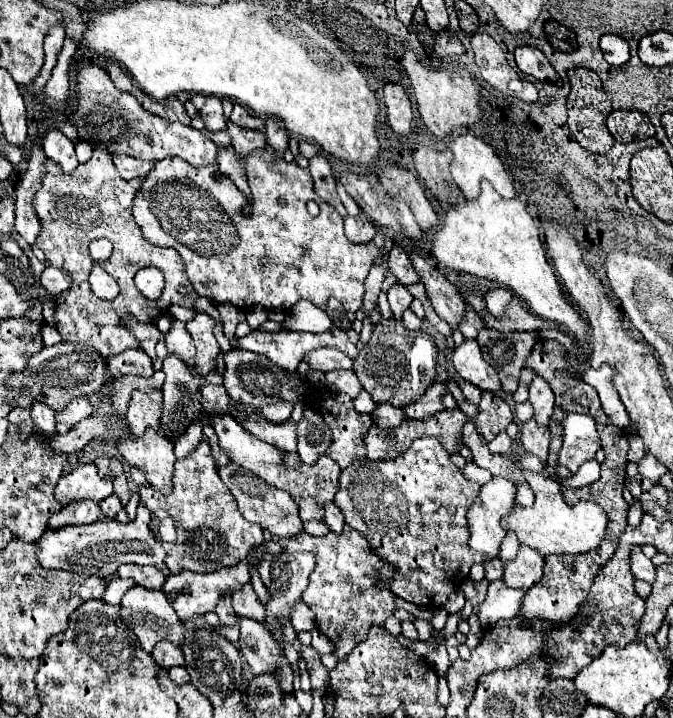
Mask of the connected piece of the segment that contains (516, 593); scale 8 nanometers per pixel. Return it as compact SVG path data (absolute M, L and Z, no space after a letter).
M502 580L490 582L490 588L486 592L484 602L478 606L478 620L484 628L496 624L504 618L516 618L520 614L520 602L522 602L524 590L508 588Z

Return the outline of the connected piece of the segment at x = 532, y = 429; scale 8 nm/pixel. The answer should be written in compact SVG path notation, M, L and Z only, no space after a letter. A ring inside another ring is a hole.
M534 418L520 424L520 442L526 452L536 454L542 462L546 462L548 442L550 442L550 432L546 426L540 426Z

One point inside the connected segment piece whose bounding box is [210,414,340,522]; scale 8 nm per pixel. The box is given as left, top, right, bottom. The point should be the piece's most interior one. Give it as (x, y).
(311, 487)

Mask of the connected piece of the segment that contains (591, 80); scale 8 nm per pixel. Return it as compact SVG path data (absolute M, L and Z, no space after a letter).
M592 70L590 72L568 72L568 76L570 76L570 88L572 88L568 102L566 102L570 132L582 148L586 148L594 154L606 154L614 144L614 136L606 128L606 118L612 112L610 98L604 94L602 82L596 76L596 72L592 72Z

